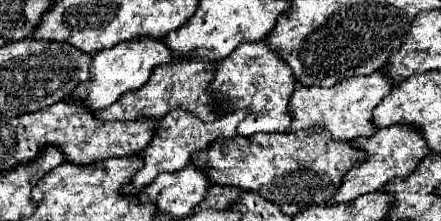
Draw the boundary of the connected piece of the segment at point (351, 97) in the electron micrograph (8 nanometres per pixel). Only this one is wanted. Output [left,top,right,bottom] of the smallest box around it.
[289,72,391,142]

